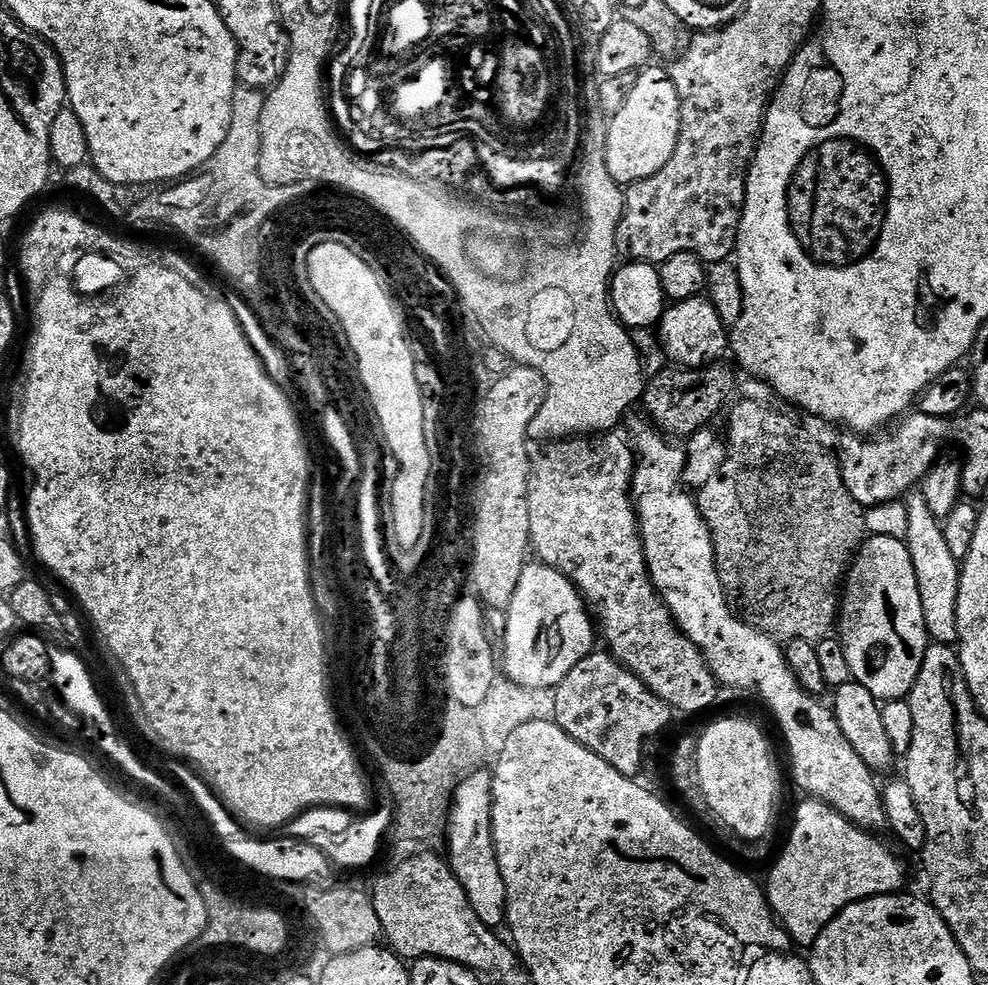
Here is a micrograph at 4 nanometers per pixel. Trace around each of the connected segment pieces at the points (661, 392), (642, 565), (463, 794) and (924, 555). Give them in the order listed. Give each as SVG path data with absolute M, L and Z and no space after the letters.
M724 362L709 364L707 368L668 366L665 372L645 383L642 408L649 412L645 413L661 432L676 438L688 438L694 432L707 429L711 425L708 423L720 411L725 411L724 403L731 398L735 388L736 376Z
M619 431L601 432L578 436L566 440L554 440L551 442L532 442L528 445L528 461L530 462L530 478L528 479L528 501L530 502L530 538L531 547L538 555L539 563L548 564L554 570L558 570L563 576L575 584L581 596L584 597L589 609L594 613L598 621L599 631L602 633L602 640L605 640L607 651L615 656L621 664L625 664L648 689L672 707L677 713L680 712L704 712L707 708L715 706L716 701L721 699L718 689L713 687L716 676L710 670L710 666L704 661L698 646L690 640L676 624L672 611L664 604L664 600L657 592L652 575L648 573L648 559L644 553L644 539L640 537L640 518L636 515L634 493L632 490L632 478L636 475L636 457L634 448L627 439L619 436Z
M484 771L471 772L456 787L452 808L448 812L446 859L458 882L466 890L466 898L474 914L478 914L486 927L500 930L505 927L508 918L506 882L502 882L502 870L498 866L492 833L492 772Z
M912 494L907 497L910 514L910 530L906 541L910 550L910 558L914 562L918 588L922 594L922 612L926 618L929 637L937 644L955 645L960 638L958 630L958 590L960 589L961 561L950 554L950 546L946 546L944 529L941 521L930 514L930 506L926 504L923 494Z

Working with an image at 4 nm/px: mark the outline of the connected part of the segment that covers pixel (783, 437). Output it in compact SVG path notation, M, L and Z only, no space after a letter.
M747 398L728 416L728 436L726 435L726 455L722 466L717 468L714 478L706 482L704 488L699 489L698 503L708 529L712 534L712 544L716 547L716 565L720 571L720 580L733 593L740 595L740 608L743 619L750 626L761 628L764 632L775 633L780 620L776 612L784 619L784 632L788 636L797 636L800 642L819 641L825 635L824 628L832 624L832 619L838 616L838 601L842 596L842 585L845 583L849 567L856 559L868 532L868 517L865 509L860 507L854 498L850 498L850 490L846 490L846 482L842 478L840 461L822 441L816 436L811 436L802 425L780 412L771 412L766 405L760 404L759 399Z

